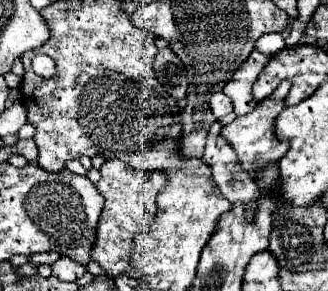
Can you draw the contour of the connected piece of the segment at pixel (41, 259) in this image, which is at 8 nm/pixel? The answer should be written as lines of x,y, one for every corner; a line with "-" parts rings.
34,253
28,257
28,263
32,263
34,267
40,267
40,265
52,265
60,255
58,253

